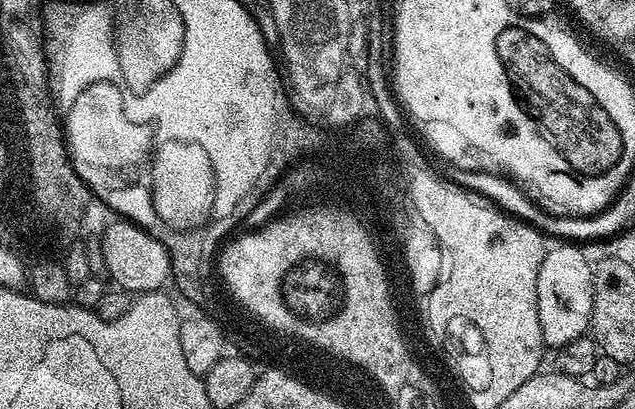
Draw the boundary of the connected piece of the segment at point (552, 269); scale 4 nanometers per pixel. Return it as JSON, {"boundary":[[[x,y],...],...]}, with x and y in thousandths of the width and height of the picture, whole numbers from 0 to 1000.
{"boundary":[[[887,589],[879,597],[882,604],[874,604],[860,616],[852,638],[852,658],[846,667],[846,785],[852,785],[852,824],[855,826],[857,841],[863,851],[871,848],[871,853],[882,853],[885,848],[893,848],[899,836],[906,836],[910,829],[920,826],[929,812],[929,778],[934,775],[934,736],[935,736],[935,672],[932,636],[924,636],[924,623],[917,614],[917,601],[907,599],[899,589]]]}

